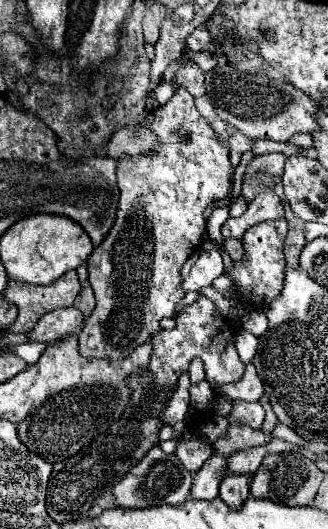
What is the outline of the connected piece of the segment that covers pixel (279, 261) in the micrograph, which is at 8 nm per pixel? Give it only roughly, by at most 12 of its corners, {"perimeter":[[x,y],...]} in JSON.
{"perimeter":[[284,218],[248,228],[232,282],[252,304],[282,290]]}

